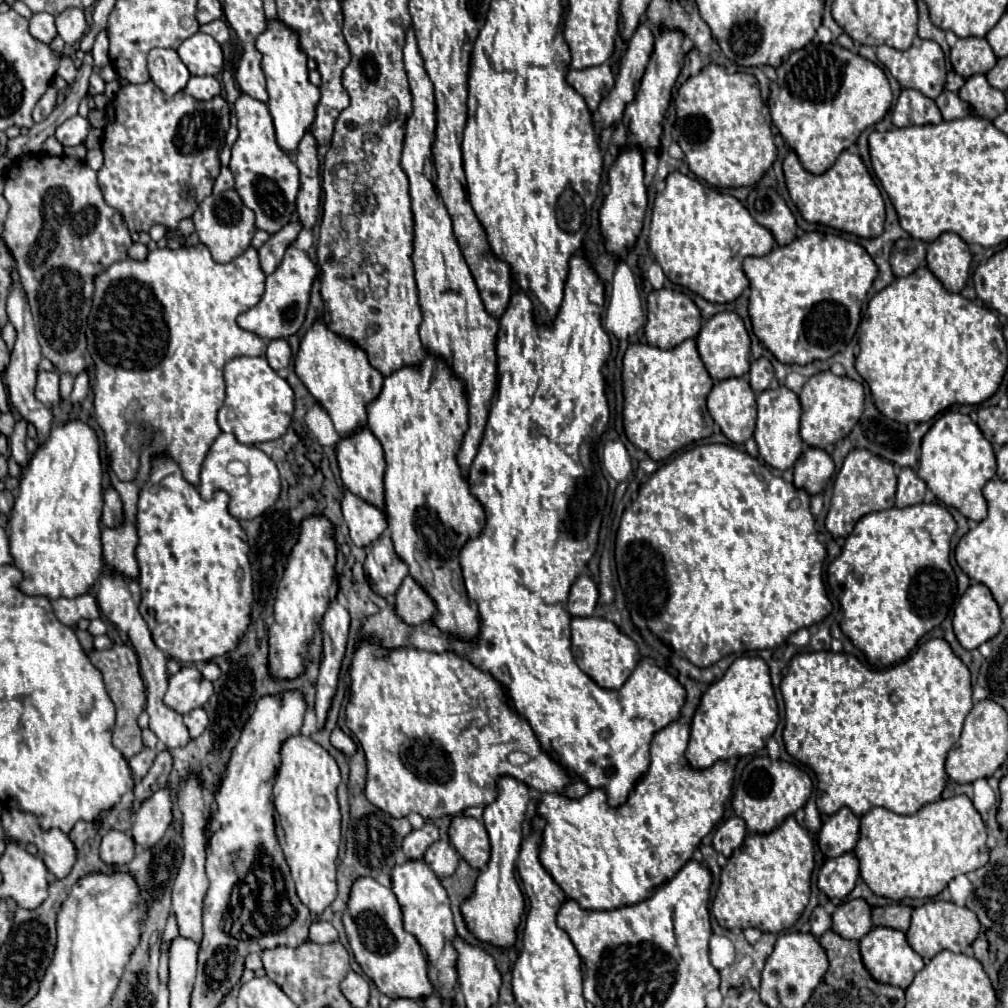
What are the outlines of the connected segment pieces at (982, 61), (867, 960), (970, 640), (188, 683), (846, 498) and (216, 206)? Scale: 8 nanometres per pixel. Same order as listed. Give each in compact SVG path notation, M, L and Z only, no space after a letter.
M959 38L957 44L951 48L951 64L957 74L963 78L969 78L973 74L987 74L995 62L997 56L993 54L989 42L985 38Z
M875 926L867 936L861 938L861 956L865 968L875 980L899 988L907 988L913 982L915 974L923 968L923 958L909 946L905 932L895 928L885 928L885 926Z
M971 584L955 608L953 630L957 640L965 650L975 650L997 636L999 628L999 604L991 596L991 590L985 584Z
M183 666L169 678L169 690L165 704L179 714L187 714L193 708L201 708L213 694L213 684L205 680L195 666Z
M851 450L835 478L833 484L833 498L831 508L827 512L825 526L833 538L845 538L857 524L857 520L875 510L887 510L895 506L895 490L897 490L897 476L895 468L889 460L883 460L869 450Z
M227 190L221 196L207 196L193 214L193 222L199 240L209 248L213 260L221 264L241 256L251 246L251 238L255 234L255 216L249 208L245 208L245 204L241 204L241 198L235 194L235 190Z

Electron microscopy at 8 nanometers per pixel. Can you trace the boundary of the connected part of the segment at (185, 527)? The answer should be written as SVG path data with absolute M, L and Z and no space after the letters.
M165 454L153 458L151 476L139 494L137 504L137 562L141 568L141 606L139 612L149 624L153 640L159 650L183 664L209 662L211 658L233 652L251 624L253 606L253 578L249 564L249 544L237 518L227 510L229 496L215 492L207 502L199 496L197 488L189 484L181 468Z

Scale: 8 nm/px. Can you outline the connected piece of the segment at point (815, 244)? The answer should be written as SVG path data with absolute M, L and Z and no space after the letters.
M807 232L787 246L773 248L765 256L747 256L743 270L751 282L749 316L753 332L783 364L811 364L813 360L825 360L843 352L857 330L861 306L879 274L873 258L861 244L829 232Z

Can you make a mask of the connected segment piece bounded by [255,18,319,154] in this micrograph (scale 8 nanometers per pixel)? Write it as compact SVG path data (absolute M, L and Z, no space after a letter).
M267 20L265 32L261 32L255 40L255 48L261 52L261 68L267 78L267 92L269 92L269 112L273 116L277 144L287 152L293 154L303 138L303 134L311 128L315 106L319 100L319 88L309 82L309 68L307 68L307 54L299 44L299 34L289 28L283 20Z

